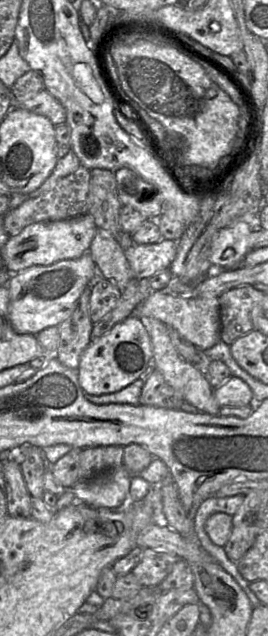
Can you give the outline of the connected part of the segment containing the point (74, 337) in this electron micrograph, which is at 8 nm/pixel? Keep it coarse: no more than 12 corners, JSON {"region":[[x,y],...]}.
{"region":[[92,285],[59,326],[57,360],[77,369],[95,324],[89,316]]}

